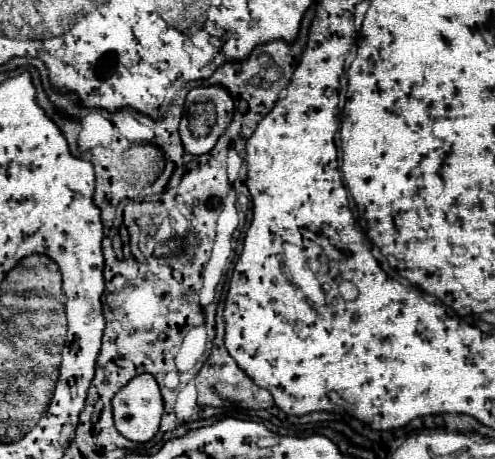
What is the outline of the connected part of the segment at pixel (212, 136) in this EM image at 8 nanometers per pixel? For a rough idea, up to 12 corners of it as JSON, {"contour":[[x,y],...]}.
{"contour":[[220,85],[192,87],[180,139],[208,153],[228,127],[234,99]]}

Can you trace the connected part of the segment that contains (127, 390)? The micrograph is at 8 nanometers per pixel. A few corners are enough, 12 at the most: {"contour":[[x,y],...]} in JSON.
{"contour":[[150,373],[136,375],[112,399],[116,429],[150,441],[164,397]]}

